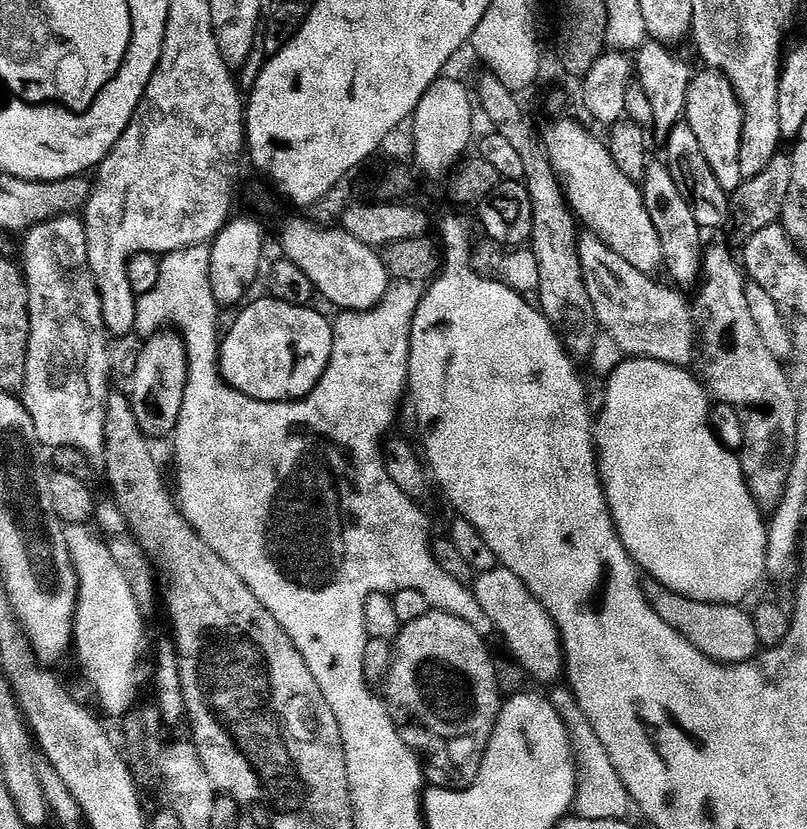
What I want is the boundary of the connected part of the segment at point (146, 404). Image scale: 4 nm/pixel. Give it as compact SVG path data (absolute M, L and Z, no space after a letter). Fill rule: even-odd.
M171 331L153 334L156 335L143 346L136 360L130 401L139 428L155 440L160 436L169 437L176 429L187 380L187 361L178 358L178 346L172 342Z

